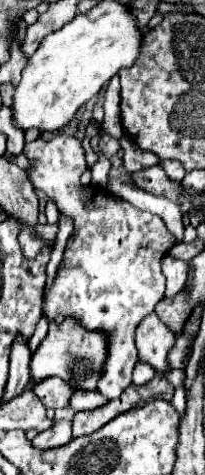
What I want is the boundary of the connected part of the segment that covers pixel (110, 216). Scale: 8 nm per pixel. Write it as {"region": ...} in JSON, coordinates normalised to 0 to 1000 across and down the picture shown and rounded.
{"region":[[[268,284],[220,297],[190,288],[122,301],[112,322],[151,339],[132,373],[161,398],[220,402],[268,419],[288,444],[366,465],[366,491],[327,507],[307,549],[210,651],[239,676],[298,676],[356,659],[415,688],[532,701],[532,756],[512,760],[473,819],[522,840],[571,840],[639,811],[639,785],[678,760],[649,697],[678,672],[746,659],[756,642],[805,625],[785,545],[863,503],[776,453],[678,448],[639,427],[463,402],[463,389],[385,389],[385,335],[415,335],[385,293]]]}

